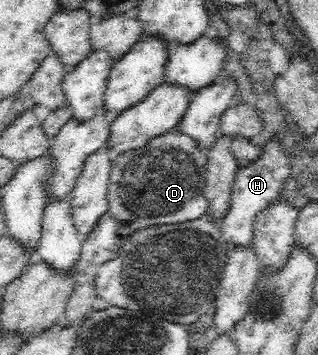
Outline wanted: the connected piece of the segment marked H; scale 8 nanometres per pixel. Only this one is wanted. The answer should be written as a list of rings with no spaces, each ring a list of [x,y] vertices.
[[[274,138],[262,148],[260,157],[256,161],[244,168],[239,168],[236,173],[234,184],[232,185],[231,201],[228,213],[224,216],[220,224],[222,235],[228,244],[232,246],[244,246],[246,248],[253,245],[253,225],[256,215],[272,205],[272,201],[279,199],[280,190],[287,185],[289,177],[292,175],[288,156],[282,149],[282,144]]]

